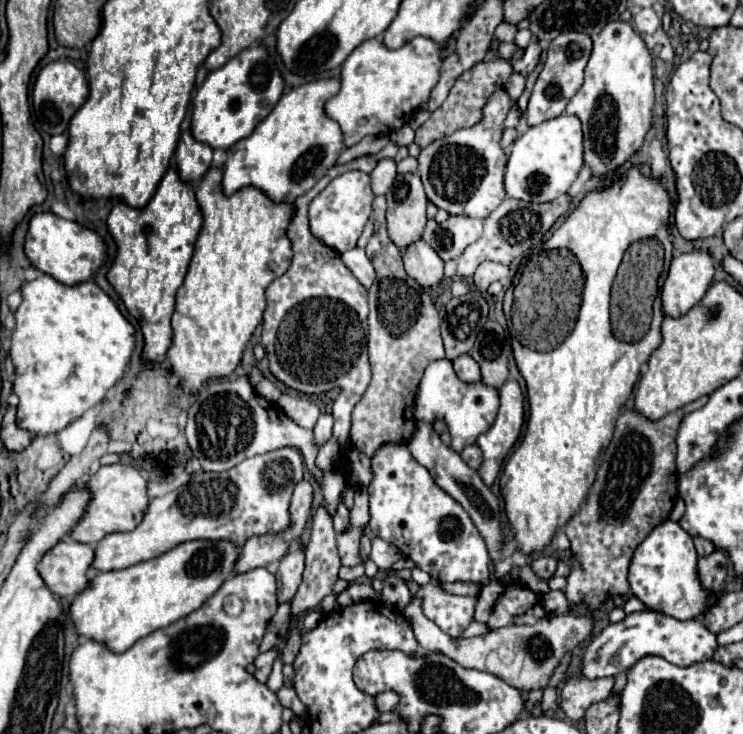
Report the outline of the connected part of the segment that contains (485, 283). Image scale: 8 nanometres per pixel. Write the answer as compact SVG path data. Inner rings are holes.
M482 262L478 266L478 270L474 272L474 286L476 290L486 290L492 282L506 278L509 268L498 262Z

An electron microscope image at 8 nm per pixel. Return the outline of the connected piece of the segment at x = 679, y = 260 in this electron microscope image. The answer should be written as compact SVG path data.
M688 252L672 258L662 286L664 316L678 318L698 304L714 276L714 262L708 252Z

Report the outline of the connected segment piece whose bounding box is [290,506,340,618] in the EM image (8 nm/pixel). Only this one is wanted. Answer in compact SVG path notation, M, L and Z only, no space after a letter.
M320 506L312 516L312 538L306 546L306 568L302 574L302 582L296 590L296 596L290 602L290 614L292 618L316 608L332 590L334 582L338 580L338 568L340 568L340 556L336 550L336 532L332 528L332 520L324 506Z

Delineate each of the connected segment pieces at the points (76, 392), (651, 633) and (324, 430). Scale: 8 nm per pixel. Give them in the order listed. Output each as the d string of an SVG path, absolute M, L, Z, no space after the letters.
M48 274L38 276L32 282L24 282L22 304L14 312L16 328L10 336L10 360L16 368L16 380L12 392L18 396L16 424L30 434L54 434L66 428L74 418L100 404L104 394L122 378L132 350L134 350L134 326L120 314L118 306L104 294L92 280L76 286L66 286Z
M646 610L628 614L622 622L604 628L586 648L582 658L582 674L588 678L606 678L628 672L644 656L660 656L676 666L690 666L696 662L710 660L716 652L718 642L712 632L708 632L696 620L676 620L662 612Z
M322 414L314 426L314 444L322 448L332 438L332 416Z

